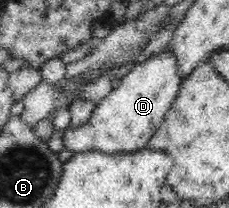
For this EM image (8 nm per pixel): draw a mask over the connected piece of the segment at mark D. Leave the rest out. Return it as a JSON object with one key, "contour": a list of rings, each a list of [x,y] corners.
{"contour":[[[165,48],[161,54],[151,56],[145,62],[141,62],[129,70],[121,79],[119,86],[113,89],[103,100],[96,103],[95,112],[91,114],[91,118],[87,120],[84,126],[71,128],[63,133],[65,150],[71,150],[73,153],[99,151],[100,153],[113,154],[138,151],[147,147],[151,136],[157,132],[157,128],[163,124],[167,112],[171,110],[171,104],[174,103],[181,85],[178,61],[172,54],[171,48]]]}

